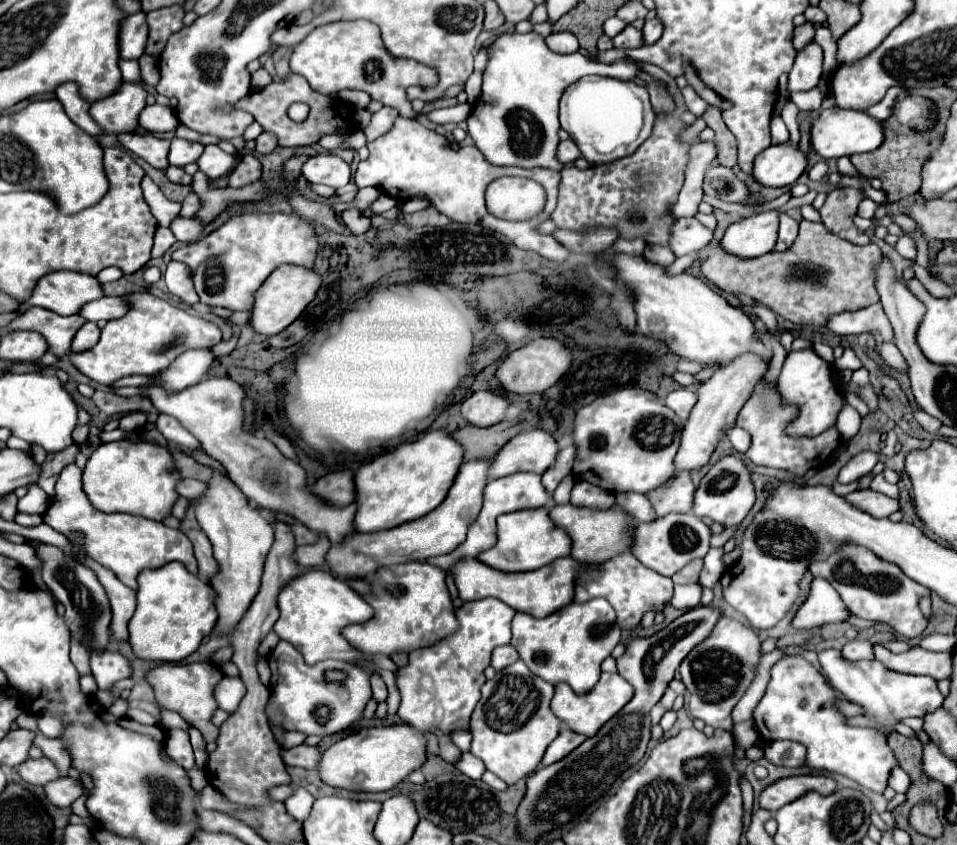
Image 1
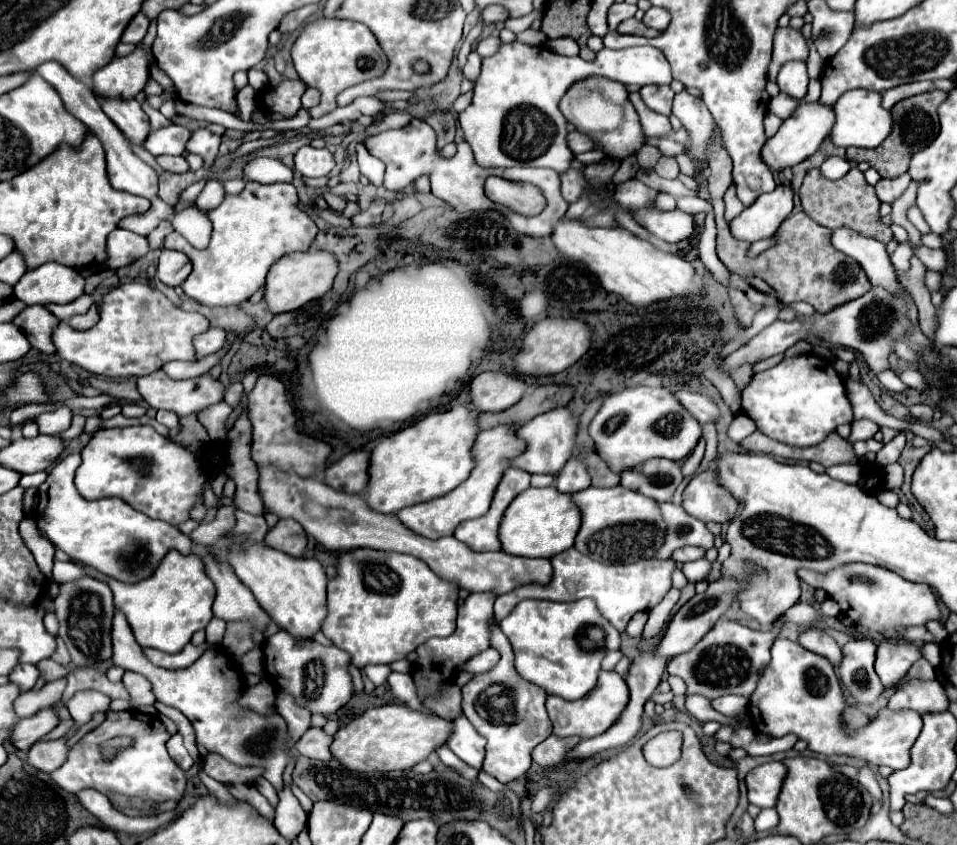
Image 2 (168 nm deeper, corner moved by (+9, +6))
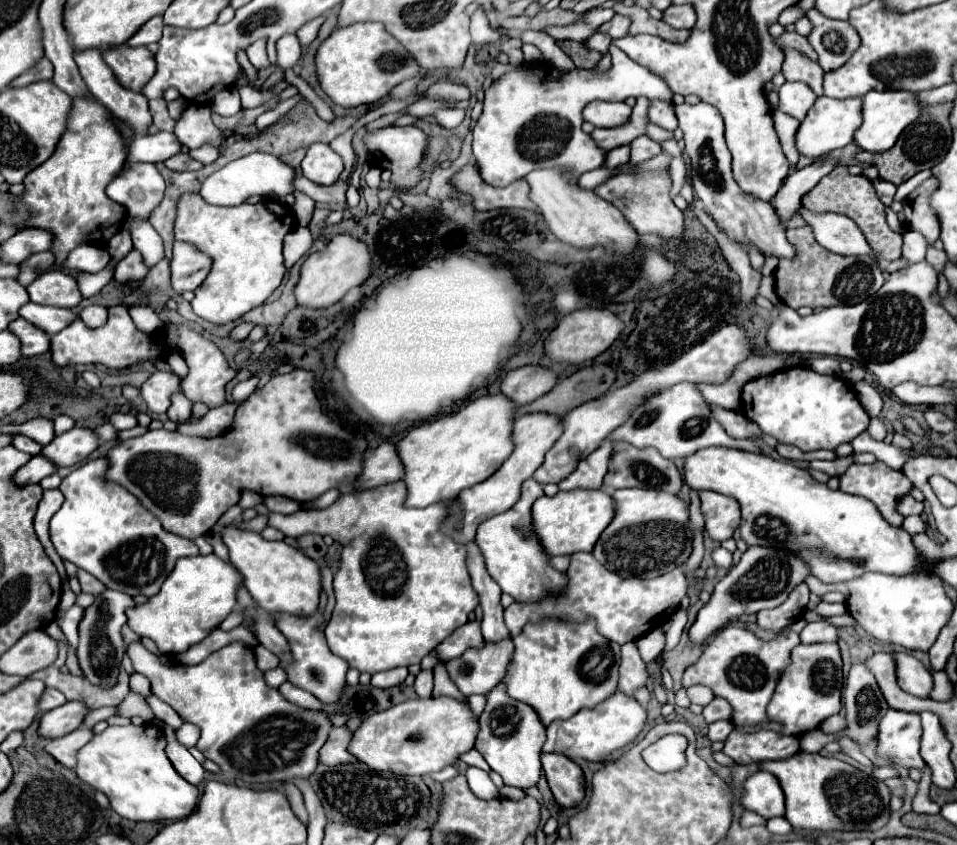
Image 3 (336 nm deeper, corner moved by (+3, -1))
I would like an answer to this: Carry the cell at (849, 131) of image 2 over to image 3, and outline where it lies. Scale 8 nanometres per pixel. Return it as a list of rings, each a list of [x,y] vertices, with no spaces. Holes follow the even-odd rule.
[[[871,90],[863,96],[863,122],[855,130],[853,140],[855,140],[855,144],[859,144],[859,148],[863,148],[867,152],[885,152],[897,142],[897,136],[911,122],[917,120],[919,112],[921,112],[921,106],[917,104],[915,94],[901,92],[901,90],[885,90],[885,92]]]

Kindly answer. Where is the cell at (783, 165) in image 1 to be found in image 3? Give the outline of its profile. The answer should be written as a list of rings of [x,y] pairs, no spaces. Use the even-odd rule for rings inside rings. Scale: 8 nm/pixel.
[[[819,96],[795,134],[795,148],[803,156],[819,160],[821,156],[827,156],[829,152],[853,142],[853,132],[859,128],[859,124],[861,124],[861,98],[835,100],[829,96]]]

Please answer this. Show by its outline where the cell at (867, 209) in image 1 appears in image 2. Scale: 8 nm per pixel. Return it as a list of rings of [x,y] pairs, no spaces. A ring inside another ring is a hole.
[[[903,173],[901,177],[895,177],[895,179],[881,179],[877,185],[875,185],[875,191],[877,191],[877,197],[883,201],[883,203],[893,203],[897,197],[903,195],[905,187],[909,185],[911,177],[909,173]]]

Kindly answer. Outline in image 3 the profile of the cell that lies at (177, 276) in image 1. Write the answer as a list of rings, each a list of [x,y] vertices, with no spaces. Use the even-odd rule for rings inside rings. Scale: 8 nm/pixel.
[[[175,242],[171,260],[171,286],[177,294],[195,290],[209,274],[211,258],[187,242]]]

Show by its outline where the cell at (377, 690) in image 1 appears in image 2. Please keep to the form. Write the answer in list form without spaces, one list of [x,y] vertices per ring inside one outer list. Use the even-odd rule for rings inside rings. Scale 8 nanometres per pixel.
[[[367,665],[365,673],[373,681],[373,685],[383,685],[391,673],[391,667],[389,665]]]

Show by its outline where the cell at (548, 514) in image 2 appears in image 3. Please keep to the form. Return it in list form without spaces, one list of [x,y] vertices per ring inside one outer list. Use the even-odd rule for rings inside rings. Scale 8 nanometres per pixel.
[[[571,490],[555,496],[541,496],[531,508],[533,530],[547,556],[591,552],[601,530],[613,518],[613,500],[603,490]]]

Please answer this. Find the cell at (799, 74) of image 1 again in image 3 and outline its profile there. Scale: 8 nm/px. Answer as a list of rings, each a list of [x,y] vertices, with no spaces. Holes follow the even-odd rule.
[[[785,82],[779,88],[777,108],[785,114],[791,114],[797,120],[803,120],[807,110],[815,104],[817,96],[805,82]]]

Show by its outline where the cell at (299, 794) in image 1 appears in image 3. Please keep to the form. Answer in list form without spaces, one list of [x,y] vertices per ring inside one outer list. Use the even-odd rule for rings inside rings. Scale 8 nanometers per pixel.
[[[139,640],[127,646],[127,656],[135,672],[143,674],[151,682],[151,692],[167,702],[185,722],[191,722],[201,728],[201,738],[197,742],[197,750],[205,754],[205,758],[213,760],[221,766],[225,776],[235,780],[243,780],[247,784],[271,784],[271,782],[289,782],[295,778],[309,778],[311,772],[319,764],[319,750],[327,740],[331,730],[331,722],[325,712],[303,710],[291,702],[287,702],[279,690],[269,688],[263,680],[263,672],[255,666],[253,648],[233,642],[211,656],[207,656],[201,664],[195,666],[165,666],[159,662],[155,654],[151,654]]]

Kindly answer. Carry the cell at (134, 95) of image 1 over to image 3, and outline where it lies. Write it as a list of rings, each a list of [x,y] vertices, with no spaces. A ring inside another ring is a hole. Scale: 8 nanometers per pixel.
[[[121,44],[105,50],[103,60],[113,70],[115,78],[119,78],[121,86],[135,92],[141,92],[155,74],[155,58],[147,48],[131,48]]]

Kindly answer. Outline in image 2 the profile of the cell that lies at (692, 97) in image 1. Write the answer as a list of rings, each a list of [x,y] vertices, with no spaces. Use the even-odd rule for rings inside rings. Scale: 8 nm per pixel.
[[[681,91],[675,95],[673,99],[673,115],[679,117],[679,121],[683,123],[683,127],[689,133],[689,145],[687,145],[687,153],[701,163],[701,177],[707,179],[709,177],[709,169],[707,169],[707,155],[705,149],[711,143],[711,137],[717,129],[713,115],[709,113],[709,109],[705,107],[701,97],[693,97],[687,91]]]

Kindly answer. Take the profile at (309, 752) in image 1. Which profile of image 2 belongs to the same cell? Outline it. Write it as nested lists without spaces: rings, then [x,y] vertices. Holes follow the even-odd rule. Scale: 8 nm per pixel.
[[[311,727],[311,729],[295,743],[295,749],[297,749],[301,755],[305,755],[305,757],[329,761],[329,759],[333,759],[331,751],[329,751],[331,741],[333,741],[333,737],[327,735],[323,729]]]

